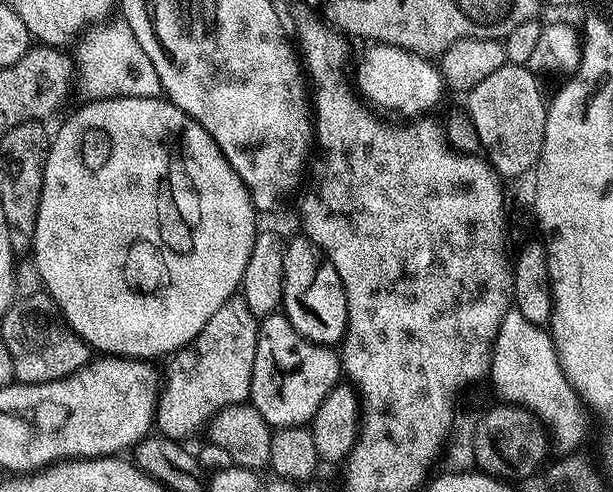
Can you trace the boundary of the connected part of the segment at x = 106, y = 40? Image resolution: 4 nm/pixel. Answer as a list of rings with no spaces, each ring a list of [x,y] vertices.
[[[113,23],[90,31],[86,35],[90,36],[81,45],[76,45],[75,66],[79,71],[80,81],[82,78],[86,90],[90,92],[88,95],[98,100],[114,100],[117,96],[160,97],[162,90],[159,74],[155,74],[155,65],[151,63],[151,58],[147,58],[147,50],[139,46],[139,38],[135,38],[128,24]]]

